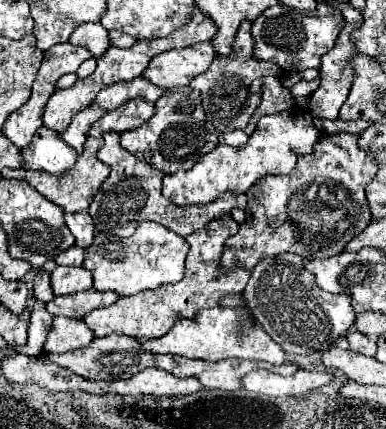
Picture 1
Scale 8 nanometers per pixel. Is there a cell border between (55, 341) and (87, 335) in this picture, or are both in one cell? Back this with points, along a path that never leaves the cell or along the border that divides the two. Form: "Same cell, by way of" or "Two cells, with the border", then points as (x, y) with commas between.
Same cell, by way of (71, 331)

